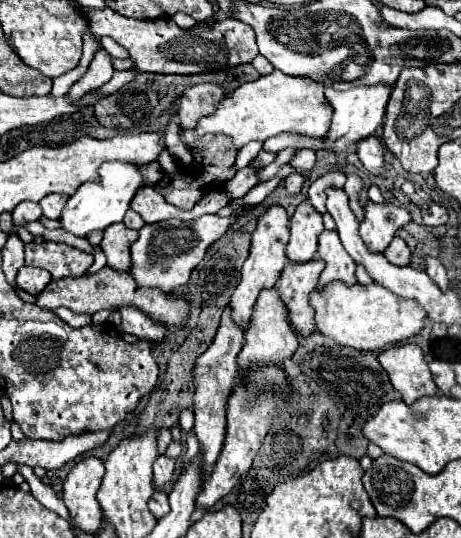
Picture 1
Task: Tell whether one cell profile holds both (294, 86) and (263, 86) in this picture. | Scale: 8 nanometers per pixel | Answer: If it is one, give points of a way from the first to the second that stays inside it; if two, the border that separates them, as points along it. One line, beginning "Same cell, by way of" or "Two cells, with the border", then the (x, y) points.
Same cell, by way of (278, 91)

